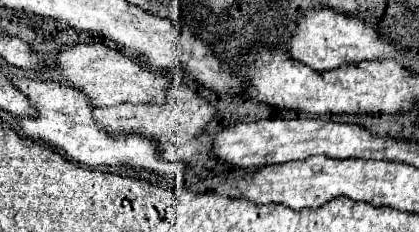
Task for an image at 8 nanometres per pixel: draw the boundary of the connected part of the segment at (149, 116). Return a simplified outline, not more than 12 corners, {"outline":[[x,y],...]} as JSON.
{"outline":[[186,84],[164,104],[96,106],[112,136],[148,136],[166,162],[198,154],[214,108]]}

